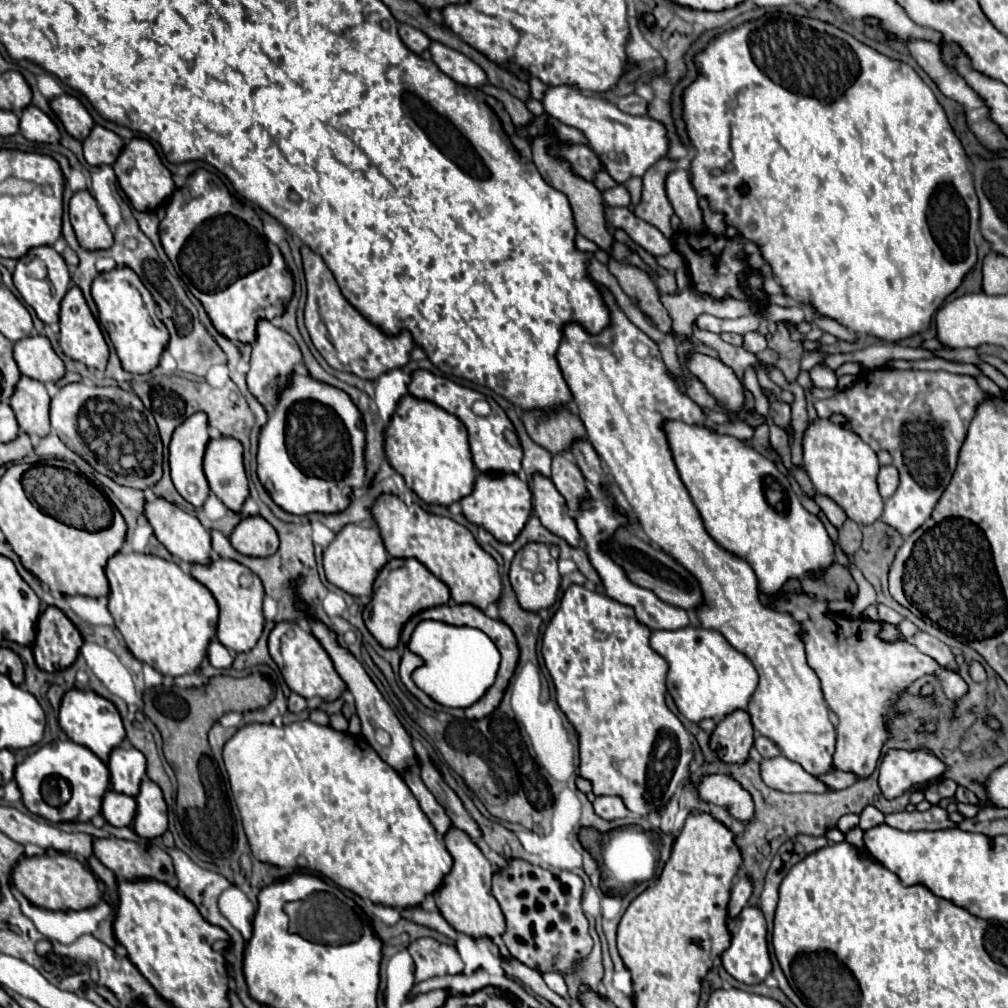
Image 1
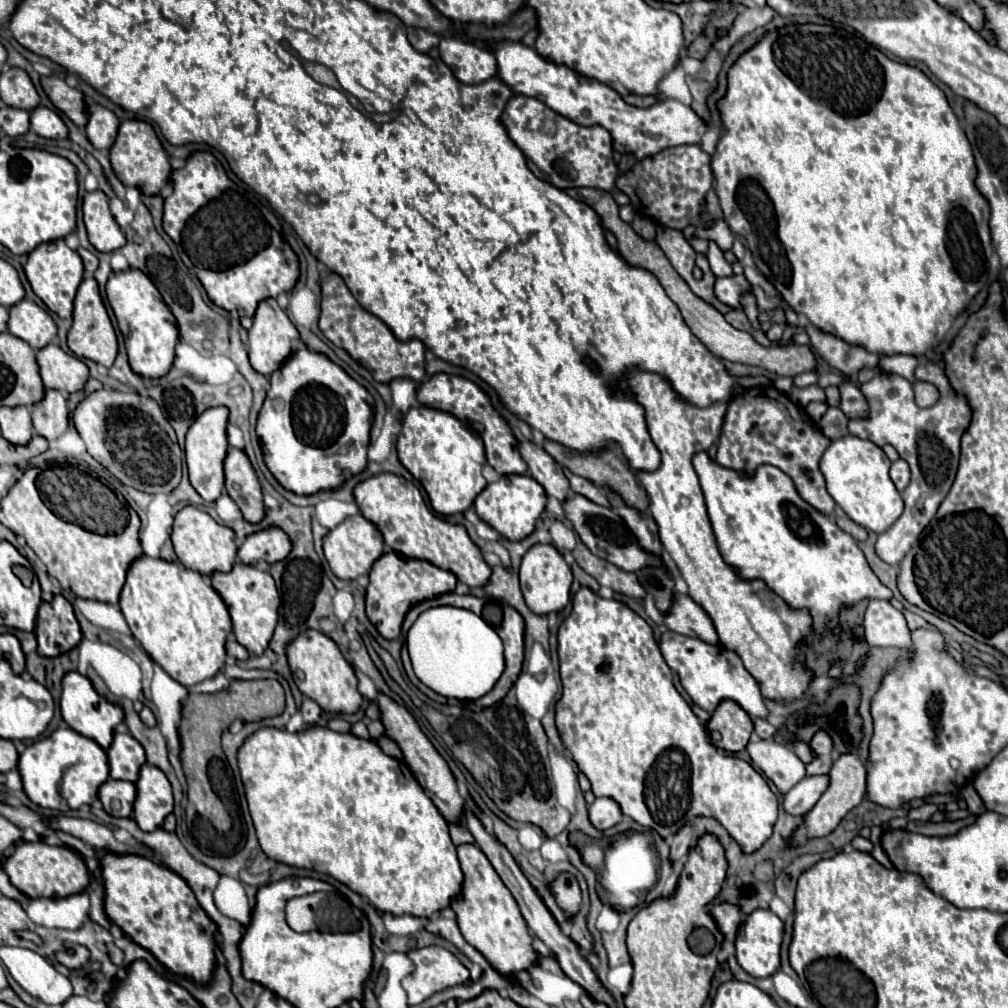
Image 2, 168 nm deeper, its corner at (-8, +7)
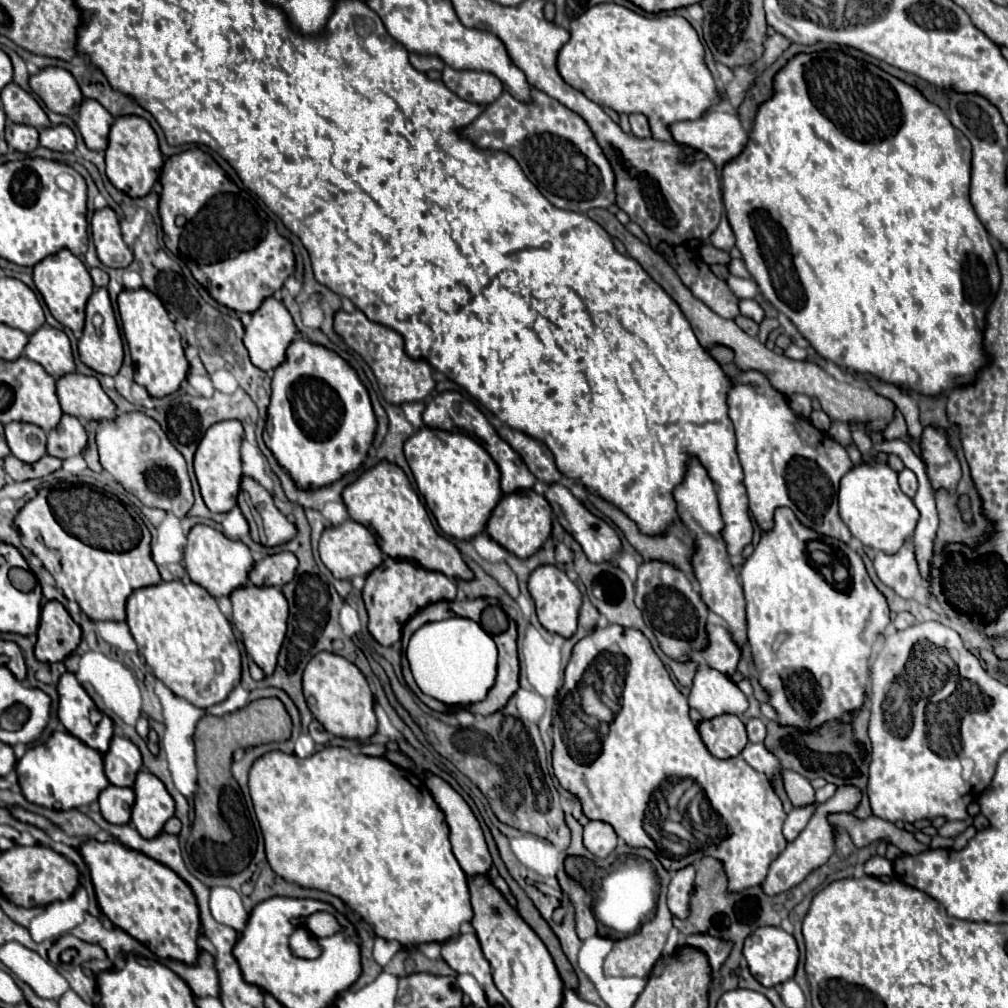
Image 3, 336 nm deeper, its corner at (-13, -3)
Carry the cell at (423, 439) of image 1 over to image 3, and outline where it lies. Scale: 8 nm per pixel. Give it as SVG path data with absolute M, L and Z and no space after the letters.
M422 427L404 443L404 455L418 491L424 495L428 509L446 535L454 539L472 539L478 531L484 531L490 511L500 501L502 491L498 465L478 441L462 433Z

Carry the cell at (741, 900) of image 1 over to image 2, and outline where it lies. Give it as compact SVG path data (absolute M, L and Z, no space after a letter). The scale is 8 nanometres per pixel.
M721 903L721 905L713 905L713 909L709 911L709 915L715 919L717 929L725 935L725 941L733 943L735 935L737 935L737 929L739 929L739 923L743 919L741 911L735 905Z

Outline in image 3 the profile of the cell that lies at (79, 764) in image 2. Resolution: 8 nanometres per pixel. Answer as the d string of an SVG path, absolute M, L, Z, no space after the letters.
M52 733L44 745L36 745L16 763L18 783L24 797L46 809L78 809L98 799L110 781L104 775L104 759L92 747L86 747L80 739L70 733Z

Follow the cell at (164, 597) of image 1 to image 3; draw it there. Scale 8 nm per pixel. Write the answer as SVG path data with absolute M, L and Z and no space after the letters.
M162 581L150 587L142 587L132 591L126 603L126 623L132 631L134 641L138 643L138 651L144 655L152 673L174 691L174 695L182 695L182 699L194 703L196 707L208 709L214 703L220 703L228 697L234 683L240 681L240 651L230 627L230 621L218 609L216 599L196 583Z

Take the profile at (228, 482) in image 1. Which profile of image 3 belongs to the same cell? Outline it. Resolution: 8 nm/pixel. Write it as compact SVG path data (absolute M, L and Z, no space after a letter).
M242 477L238 507L250 525L250 535L254 541L274 547L286 543L294 537L294 523L290 523L274 505L272 495L260 487L258 481Z

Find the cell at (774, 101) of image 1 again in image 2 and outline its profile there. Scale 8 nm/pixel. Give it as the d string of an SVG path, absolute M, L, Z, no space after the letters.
M807 23L807 25L789 25L787 29L775 29L775 31L769 31L751 51L743 53L737 63L729 69L729 89L727 89L727 95L719 101L719 111L721 111L721 119L723 119L723 127L725 127L725 133L723 137L719 139L717 143L717 151L711 159L711 169L713 169L713 177L715 177L715 191L719 195L719 203L721 203L721 209L723 209L723 219L725 223L729 225L729 229L735 233L735 235L741 235L745 241L747 241L747 247L753 255L753 261L757 265L757 269L771 281L771 285L777 289L779 297L795 311L795 313L803 313L807 315L807 319L823 333L829 333L829 335L835 335L839 339L843 339L845 343L849 345L859 345L871 353L877 353L877 355L915 355L915 357L921 357L925 355L927 351L935 349L947 335L947 331L951 329L953 321L965 311L965 307L973 301L973 297L987 285L987 277L989 277L989 261L993 257L993 245L991 245L991 235L989 235L989 205L985 201L985 197L977 191L975 187L975 161L973 161L973 151L971 151L971 145L967 141L967 135L965 131L961 129L953 109L949 107L943 91L933 85L929 81L929 77L919 71L917 67L909 67L909 65L903 65L903 63L897 63L897 61L891 61L889 57L885 57L879 49L875 49L873 45L869 45L861 35L853 35L853 33L841 33L839 29L831 27L831 25L813 25L813 23Z

